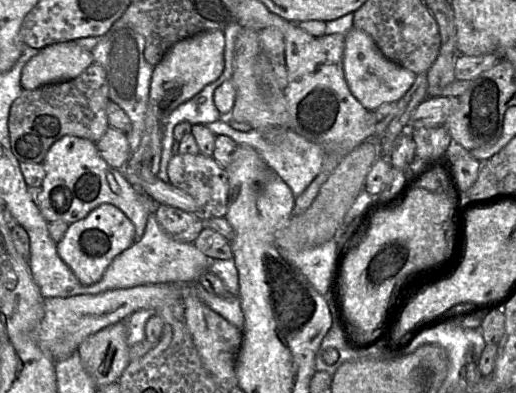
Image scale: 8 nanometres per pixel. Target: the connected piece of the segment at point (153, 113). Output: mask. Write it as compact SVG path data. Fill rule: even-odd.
M210 30L198 33L175 43L153 68L145 130L138 149L133 152L122 169L143 179L154 179L160 169L162 139L165 122L170 113L191 99L206 85L220 77L224 70L225 38L223 31Z

